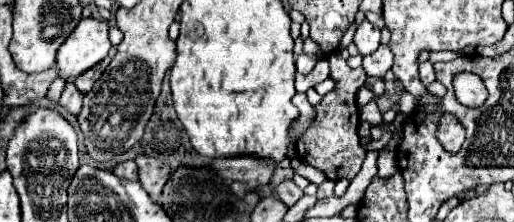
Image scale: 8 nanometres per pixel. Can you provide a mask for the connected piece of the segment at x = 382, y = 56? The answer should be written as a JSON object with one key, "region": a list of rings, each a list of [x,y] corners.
{"region":[[[382,44],[374,54],[364,56],[362,68],[366,70],[368,76],[380,76],[382,78],[392,68],[392,58],[394,58],[392,50]]]}

